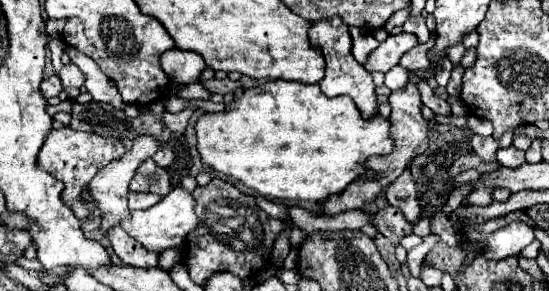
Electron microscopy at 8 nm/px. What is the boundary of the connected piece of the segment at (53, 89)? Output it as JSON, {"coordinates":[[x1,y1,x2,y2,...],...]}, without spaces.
{"coordinates":[[54,74,54,76,50,76,50,78,46,78,46,80,42,82,40,90,44,92,44,96,46,96,46,98,58,96,58,94,62,92,62,82,60,82,60,78]]}

